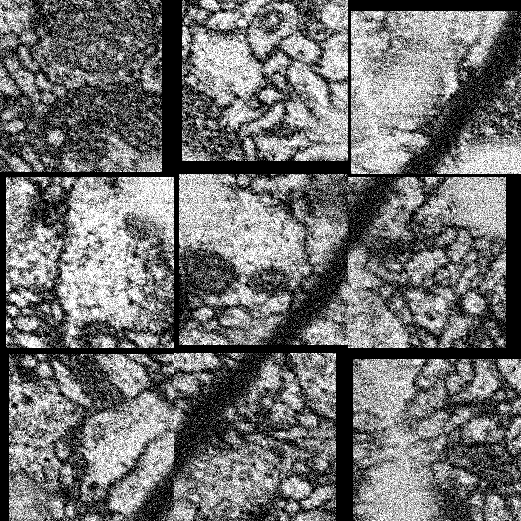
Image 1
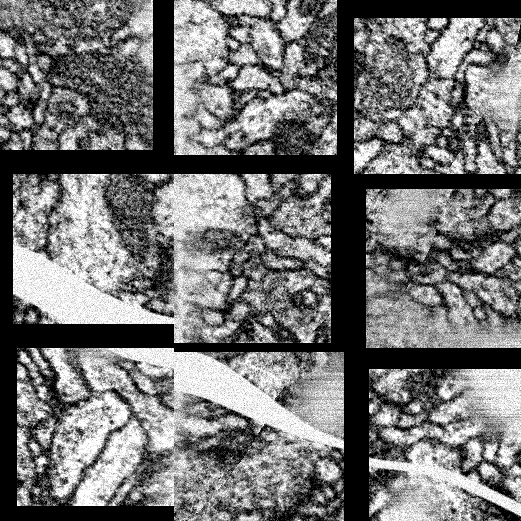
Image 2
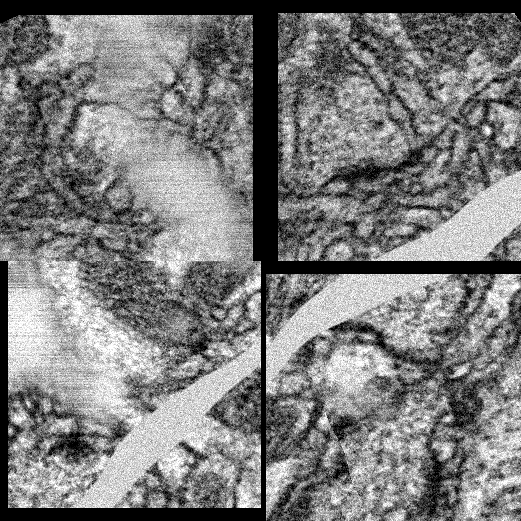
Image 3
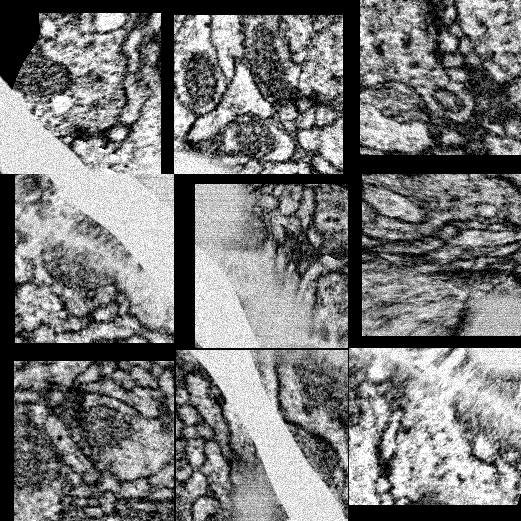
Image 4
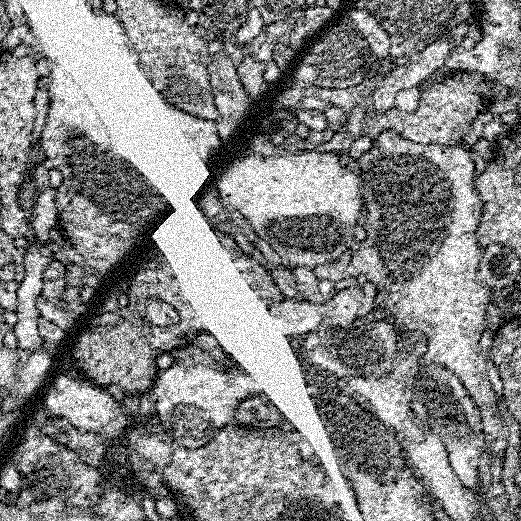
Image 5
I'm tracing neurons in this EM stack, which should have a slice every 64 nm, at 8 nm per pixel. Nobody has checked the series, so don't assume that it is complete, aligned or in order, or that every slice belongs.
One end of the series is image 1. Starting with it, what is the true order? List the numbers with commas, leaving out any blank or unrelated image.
1, 2, 3, 4, 5

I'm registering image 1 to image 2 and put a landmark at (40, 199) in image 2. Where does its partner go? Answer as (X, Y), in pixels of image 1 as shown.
(49, 240)

